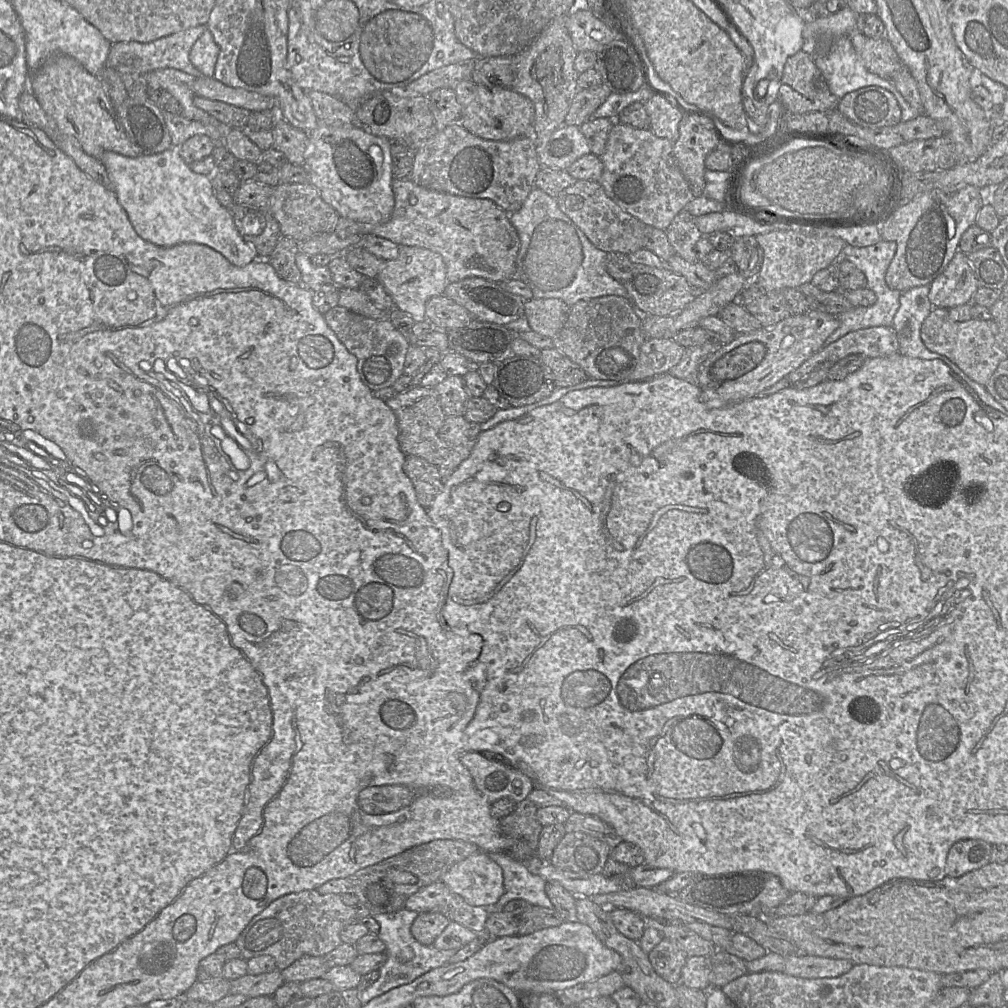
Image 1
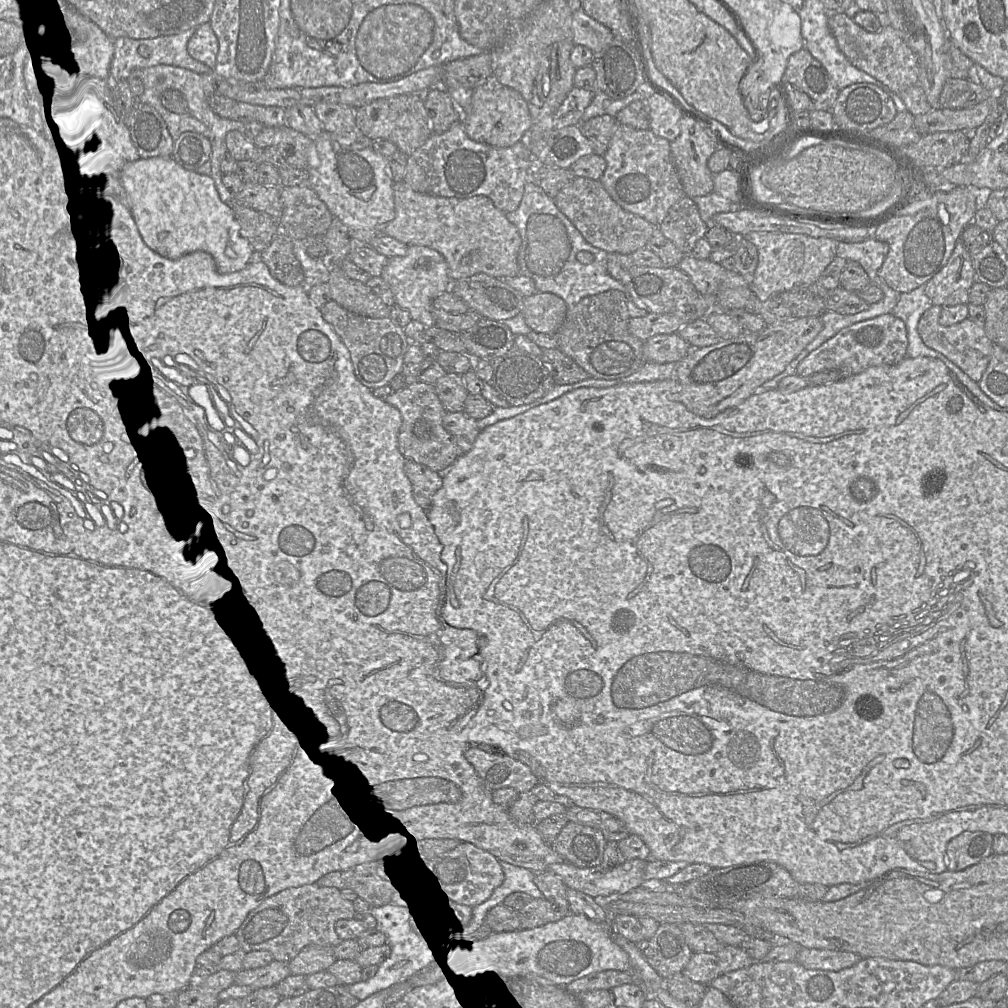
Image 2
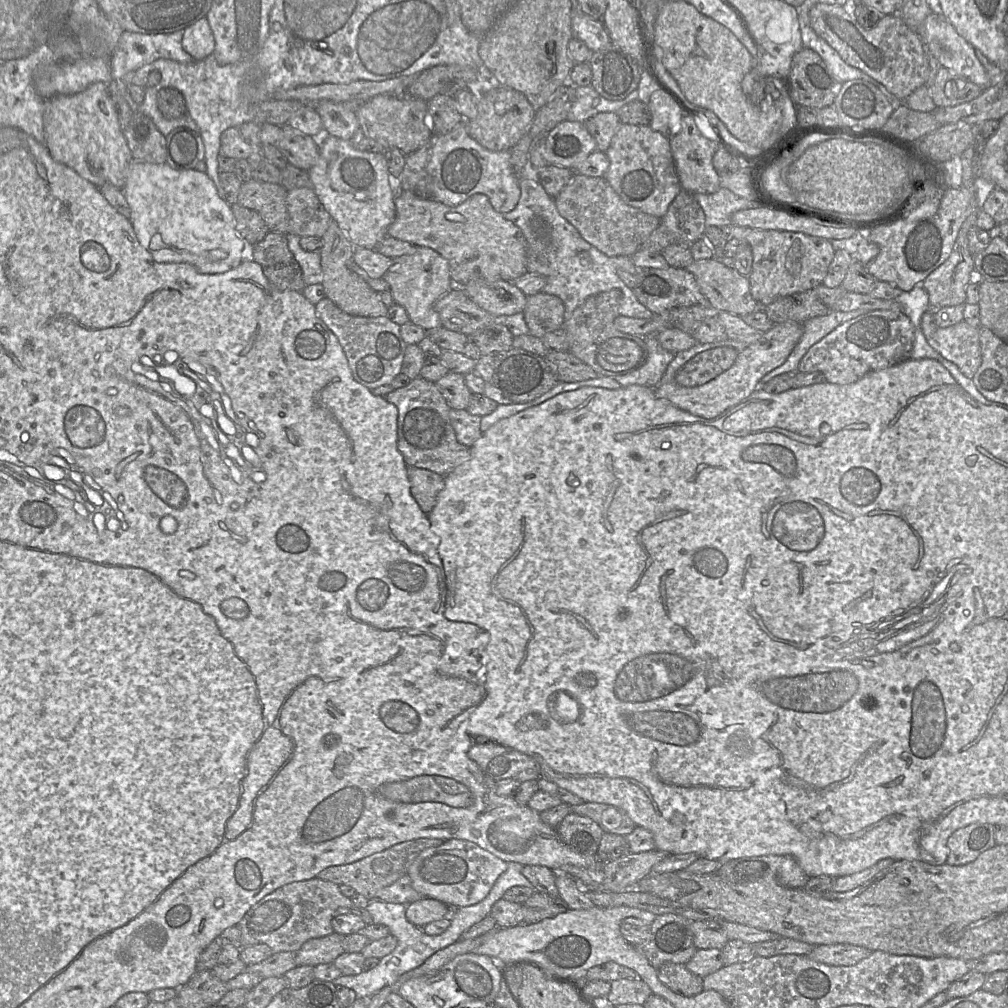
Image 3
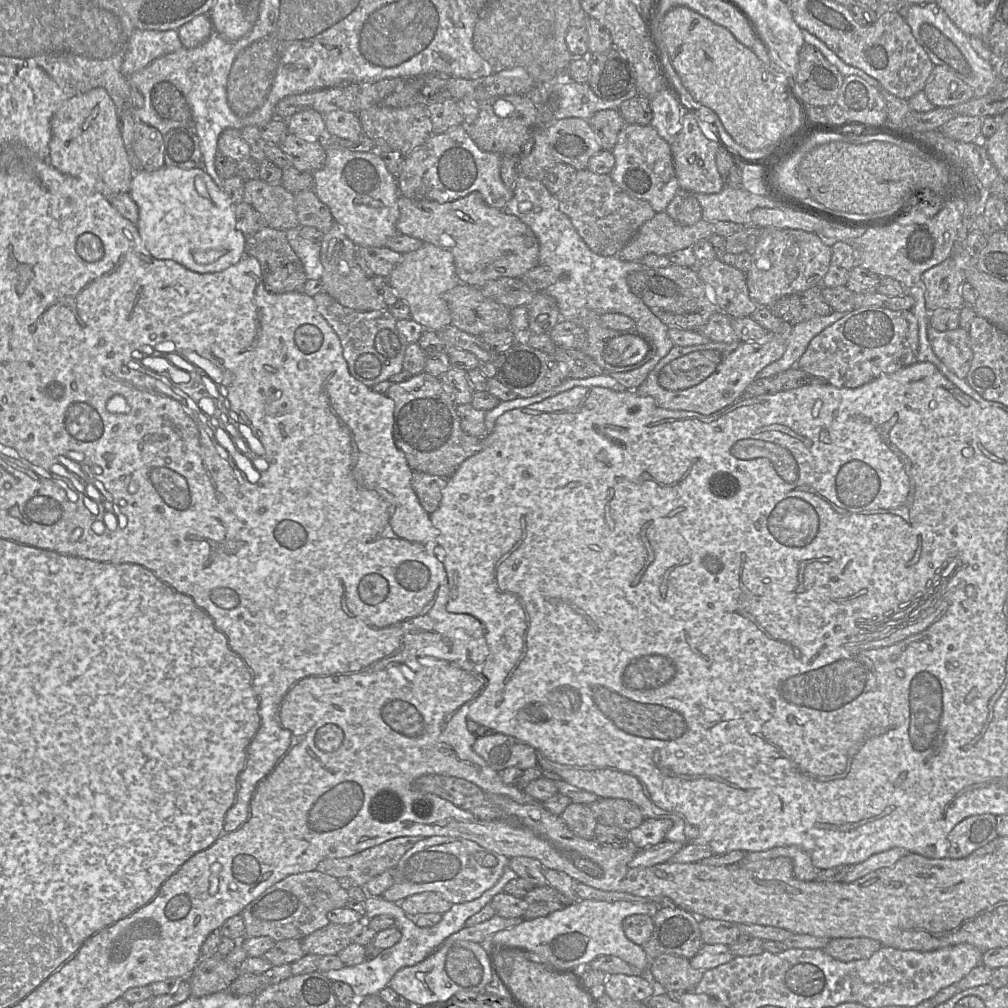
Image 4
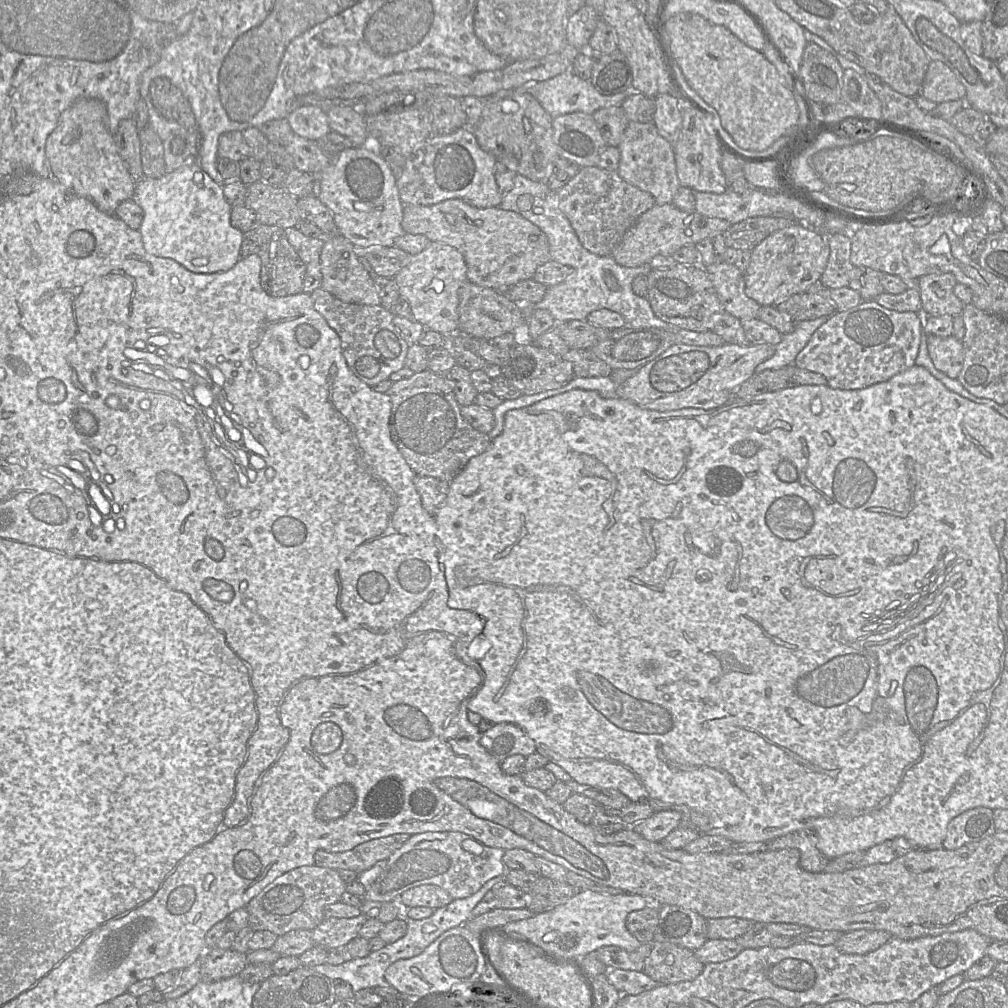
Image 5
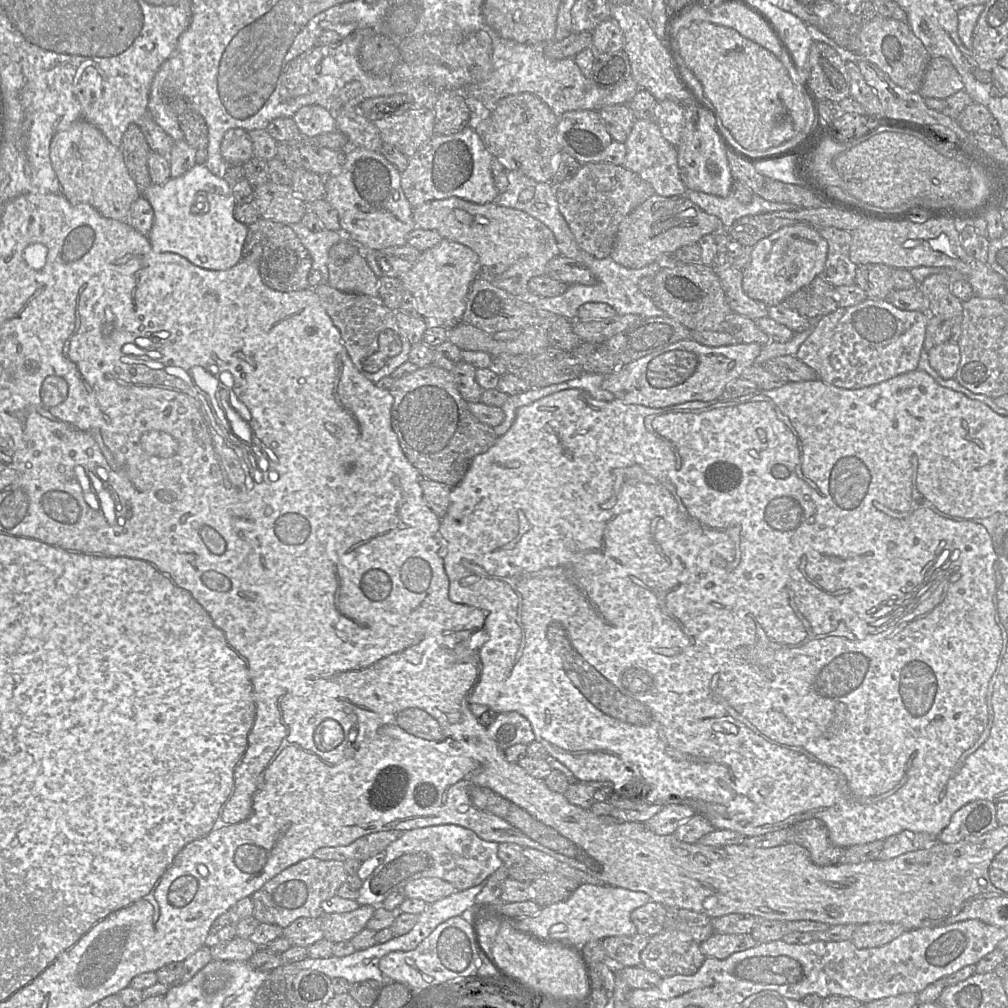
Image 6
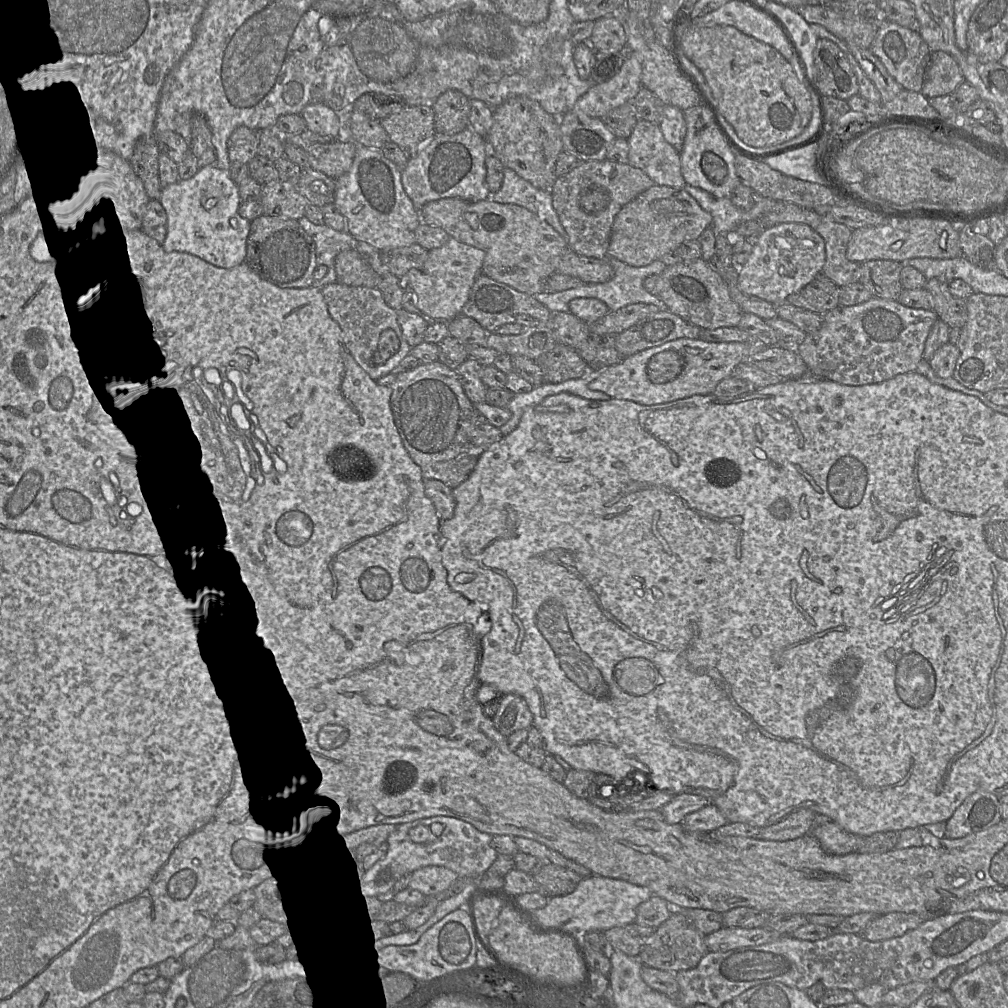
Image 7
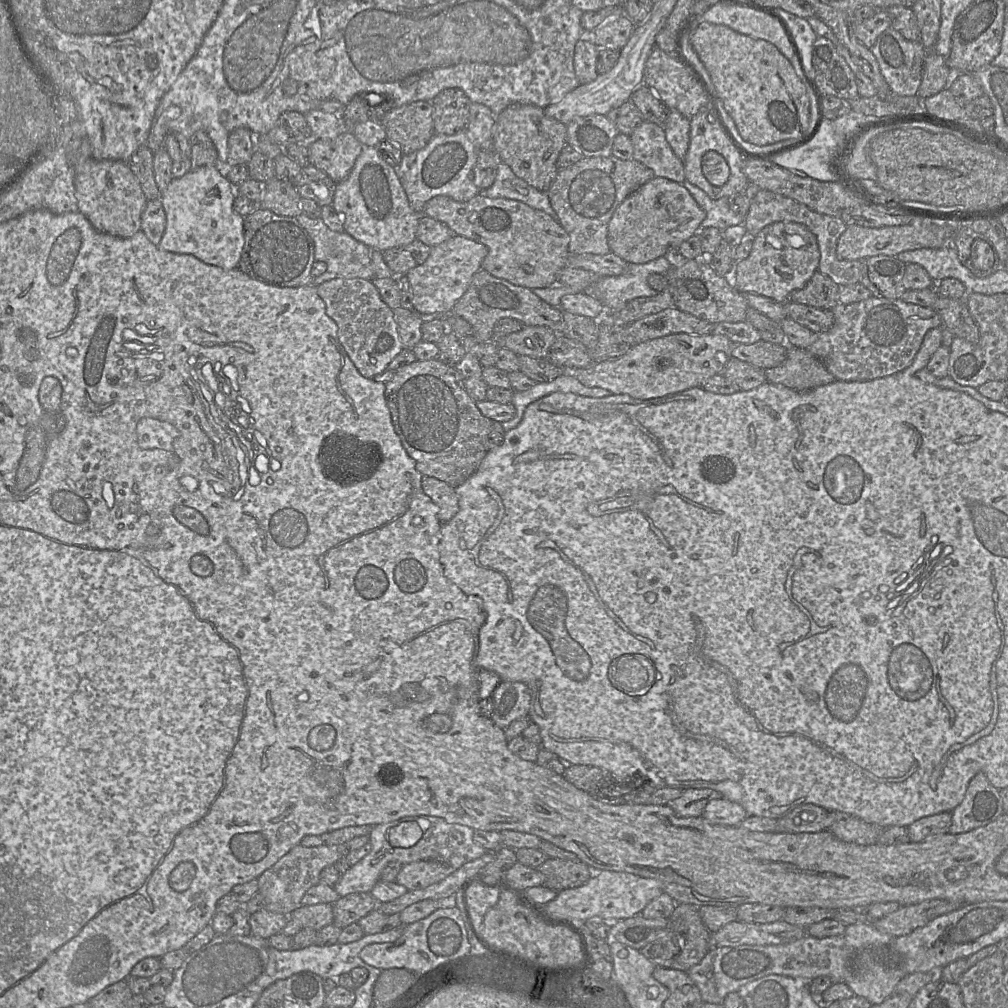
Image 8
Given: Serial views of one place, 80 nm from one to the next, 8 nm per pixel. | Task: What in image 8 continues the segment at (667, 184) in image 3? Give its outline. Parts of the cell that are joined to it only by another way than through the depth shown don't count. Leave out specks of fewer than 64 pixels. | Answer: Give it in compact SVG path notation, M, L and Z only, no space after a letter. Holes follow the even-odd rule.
M642 121L631 133L633 159L662 177L677 183L685 182L684 162L676 156L665 135L663 125Z

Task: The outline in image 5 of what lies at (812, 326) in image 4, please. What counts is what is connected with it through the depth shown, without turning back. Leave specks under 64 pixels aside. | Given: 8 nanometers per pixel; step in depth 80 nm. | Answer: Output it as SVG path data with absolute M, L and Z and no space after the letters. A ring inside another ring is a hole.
M822 316L796 323L794 330L788 334L783 334L781 342L775 345L774 355L760 363L755 368L753 375L759 375L768 369L779 369L793 364L797 355L809 342L814 332L830 317Z

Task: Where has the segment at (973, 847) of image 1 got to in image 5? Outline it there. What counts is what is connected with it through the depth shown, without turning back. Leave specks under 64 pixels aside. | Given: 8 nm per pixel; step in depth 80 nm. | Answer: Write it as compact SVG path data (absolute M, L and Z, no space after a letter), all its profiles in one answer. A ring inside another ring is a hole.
M987 807L969 809L950 821L943 848L955 850L996 833L993 810Z

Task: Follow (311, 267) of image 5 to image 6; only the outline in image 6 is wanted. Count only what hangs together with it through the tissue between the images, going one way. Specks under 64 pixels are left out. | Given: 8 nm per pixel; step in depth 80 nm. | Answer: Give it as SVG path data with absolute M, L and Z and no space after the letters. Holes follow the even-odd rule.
M301 222L288 224L295 231L312 258L312 269L320 271L321 284L328 284L328 257L330 249L345 238L343 232L321 230L313 232Z

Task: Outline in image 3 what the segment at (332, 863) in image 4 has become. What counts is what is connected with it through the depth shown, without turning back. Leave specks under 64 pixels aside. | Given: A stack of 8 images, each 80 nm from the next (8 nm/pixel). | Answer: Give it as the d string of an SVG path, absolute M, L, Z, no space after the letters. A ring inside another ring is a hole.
M417 838L391 846L388 849L374 853L356 862L344 865L330 866L318 874L318 878L351 886L357 893L369 900L377 899L378 892L390 886L407 874L407 870L416 857L425 849L441 845L445 840L438 838Z

